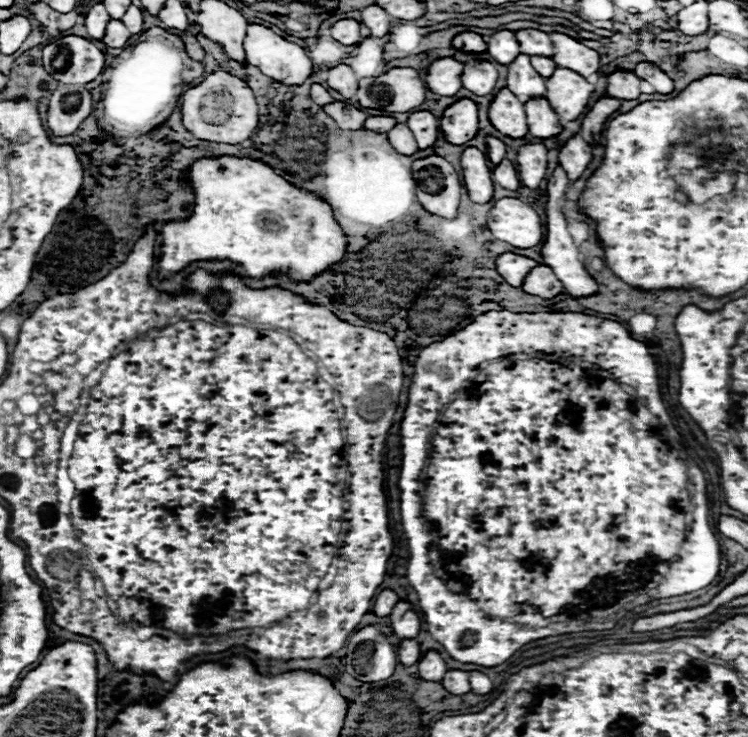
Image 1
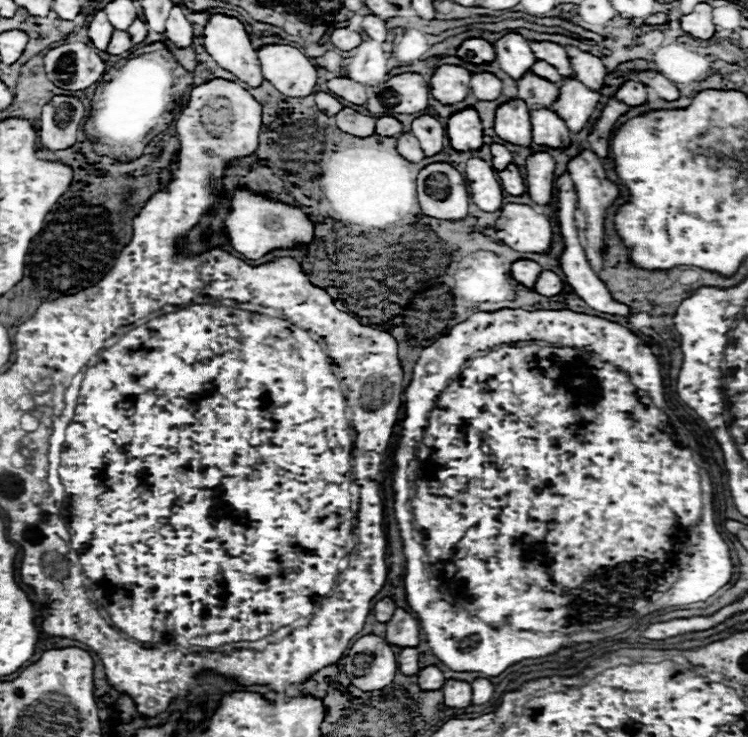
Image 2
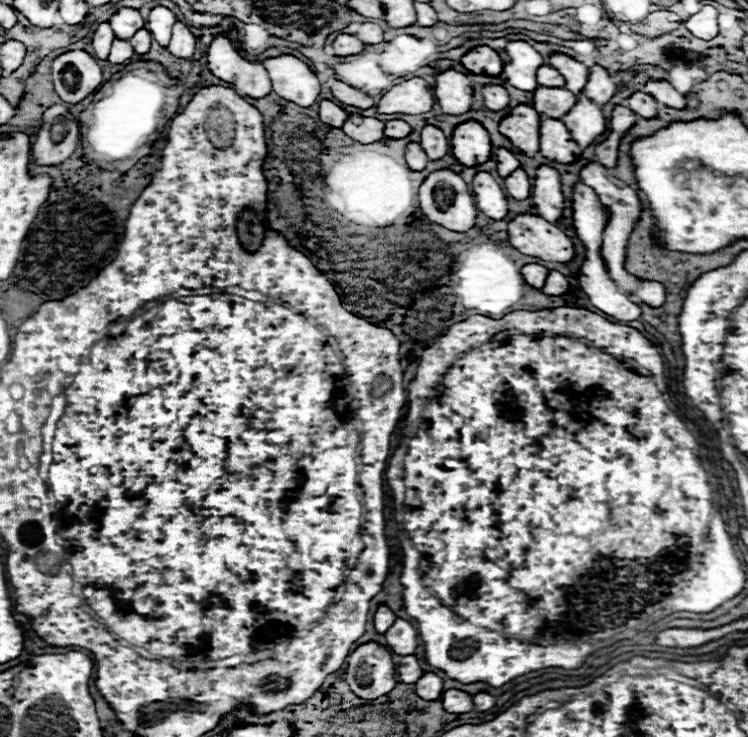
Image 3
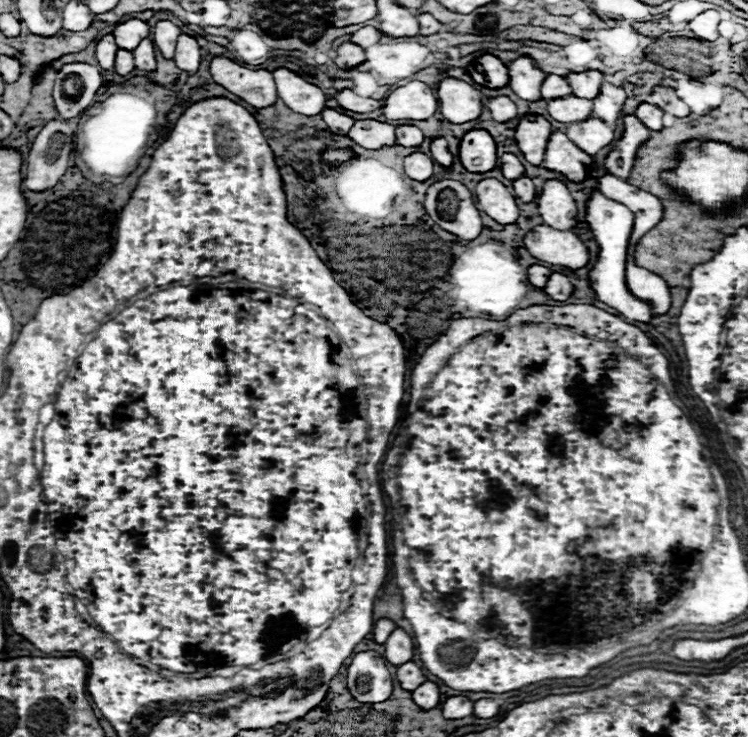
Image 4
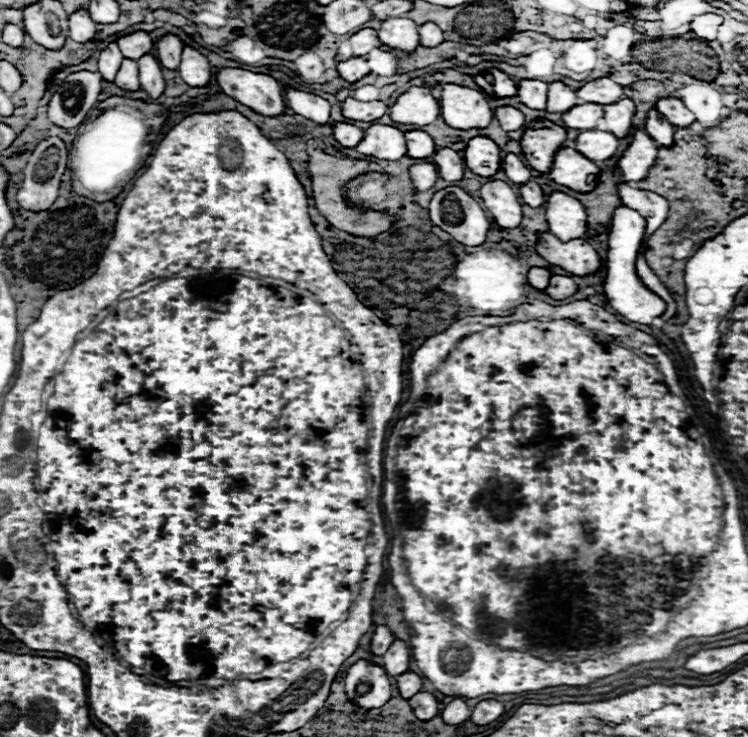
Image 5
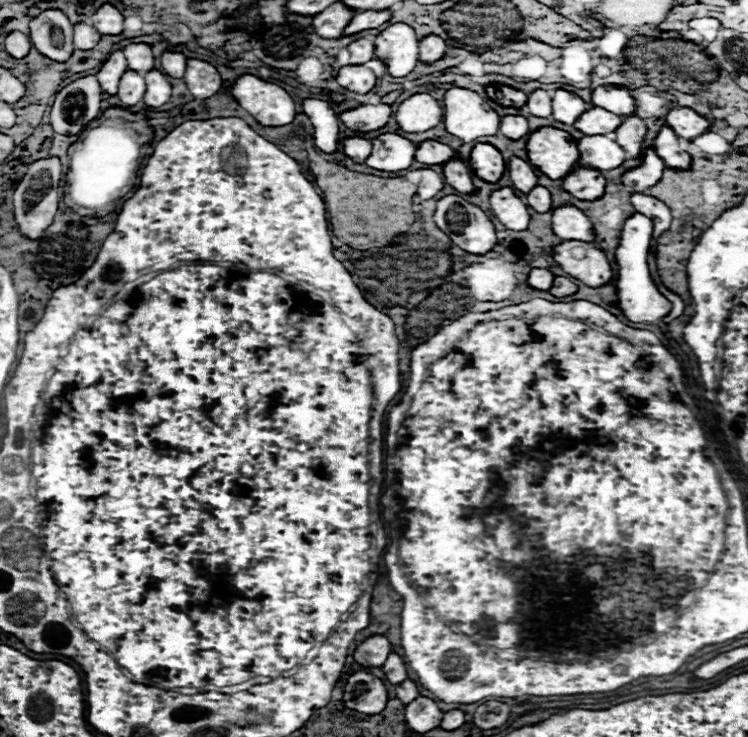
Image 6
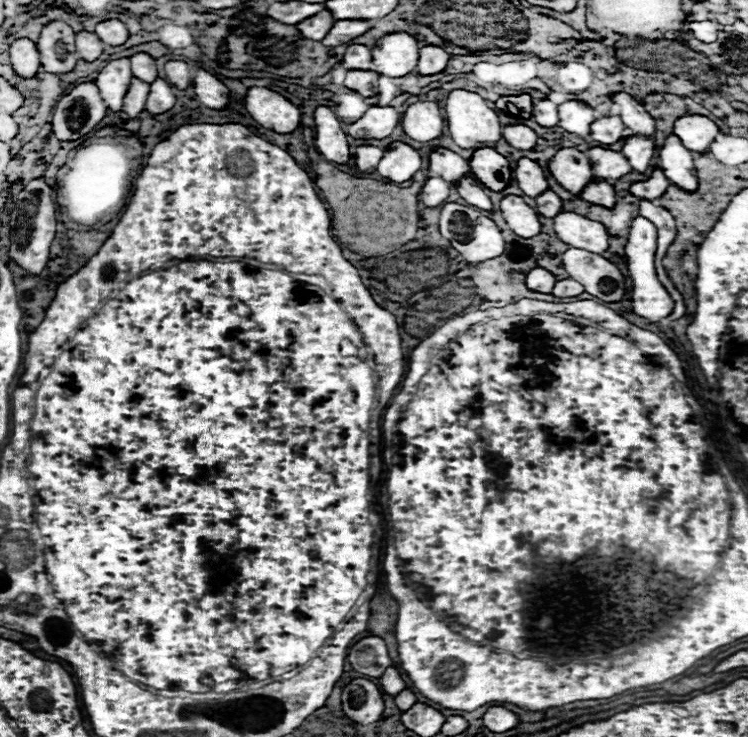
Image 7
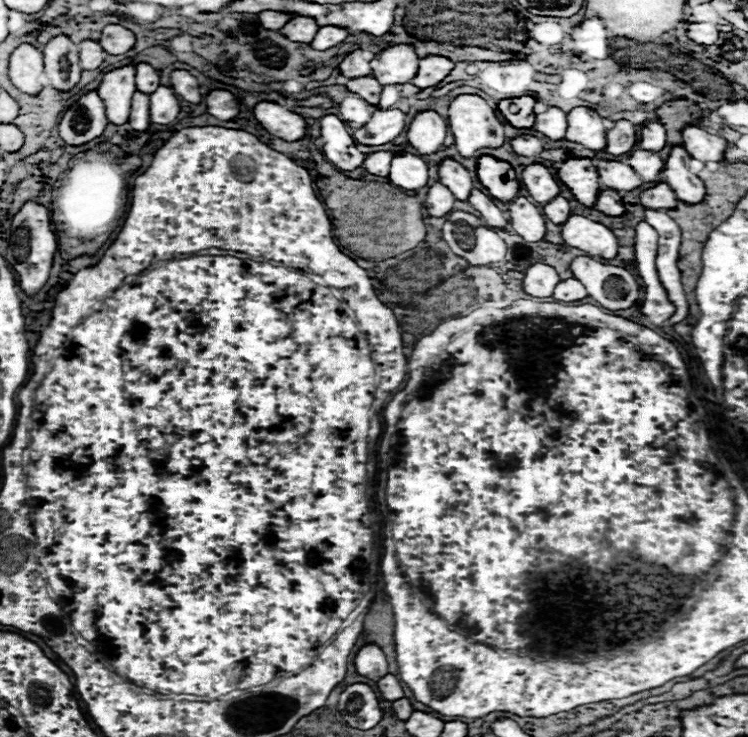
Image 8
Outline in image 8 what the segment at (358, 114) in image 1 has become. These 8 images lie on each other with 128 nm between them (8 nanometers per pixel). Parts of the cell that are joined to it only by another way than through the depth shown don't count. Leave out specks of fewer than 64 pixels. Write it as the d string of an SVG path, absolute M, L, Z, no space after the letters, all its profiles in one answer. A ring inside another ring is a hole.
M402 152L396 154L390 164L390 182L394 186L400 186L402 190L416 192L428 184L428 166L422 158Z

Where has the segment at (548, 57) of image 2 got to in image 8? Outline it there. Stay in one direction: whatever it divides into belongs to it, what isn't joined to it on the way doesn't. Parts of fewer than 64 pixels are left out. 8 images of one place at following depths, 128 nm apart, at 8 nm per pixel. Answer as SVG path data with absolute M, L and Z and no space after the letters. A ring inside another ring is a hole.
M648 122L640 134L640 148L650 152L660 152L666 146L666 130L660 122Z

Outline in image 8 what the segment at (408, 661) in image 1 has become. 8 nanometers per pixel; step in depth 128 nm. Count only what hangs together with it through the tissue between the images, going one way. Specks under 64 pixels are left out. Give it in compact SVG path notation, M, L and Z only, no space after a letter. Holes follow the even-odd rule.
M400 698L398 702L392 702L392 708L394 708L394 712L396 712L396 716L398 716L398 720L408 720L410 718L410 714L414 712L414 708L412 708L412 704L410 704L410 700L408 698Z

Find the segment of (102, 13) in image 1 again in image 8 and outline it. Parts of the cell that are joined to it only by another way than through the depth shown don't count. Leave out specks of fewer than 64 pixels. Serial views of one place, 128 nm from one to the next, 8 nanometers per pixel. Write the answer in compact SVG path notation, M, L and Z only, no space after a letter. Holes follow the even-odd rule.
M122 66L104 74L98 86L98 96L104 102L106 118L110 124L120 126L128 122L132 96L136 92L134 78L136 78L134 66Z

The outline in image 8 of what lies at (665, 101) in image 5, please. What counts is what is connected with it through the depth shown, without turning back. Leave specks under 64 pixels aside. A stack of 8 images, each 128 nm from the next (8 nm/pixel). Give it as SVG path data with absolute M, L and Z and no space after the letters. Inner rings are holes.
M686 126L684 132L684 148L692 158L702 162L722 162L728 142L716 134L710 134L698 126Z

